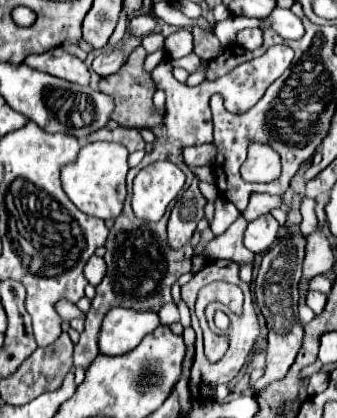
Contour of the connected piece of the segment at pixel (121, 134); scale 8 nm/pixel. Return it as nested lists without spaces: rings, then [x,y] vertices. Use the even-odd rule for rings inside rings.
[[[103,128],[103,130],[97,130],[95,134],[87,136],[85,142],[95,142],[95,140],[105,140],[105,142],[117,142],[117,144],[123,144],[129,152],[135,152],[135,150],[143,150],[145,148],[145,142],[139,134],[139,130],[135,128],[115,128],[115,130],[109,130],[109,128]]]

